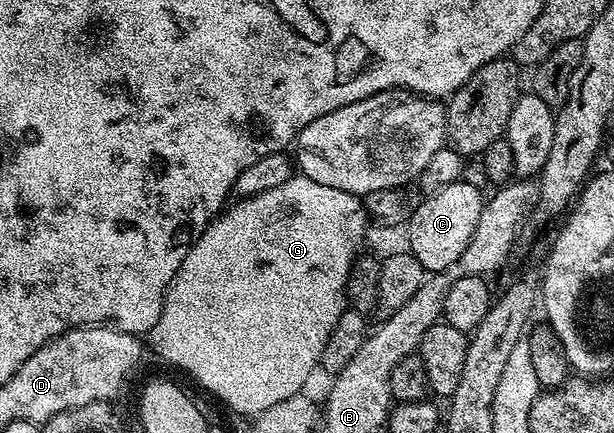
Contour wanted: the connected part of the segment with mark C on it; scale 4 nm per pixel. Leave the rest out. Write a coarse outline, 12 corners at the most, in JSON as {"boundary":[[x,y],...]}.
{"boundary":[[461,179],[407,218],[406,245],[429,274],[466,251],[482,193]]}

